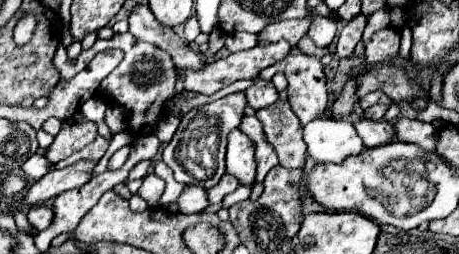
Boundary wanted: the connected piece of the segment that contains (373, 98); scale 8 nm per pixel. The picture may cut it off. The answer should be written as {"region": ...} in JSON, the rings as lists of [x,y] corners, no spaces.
{"region":[[[373,91],[373,93],[367,93],[363,99],[359,99],[361,111],[365,111],[367,107],[371,107],[375,103],[391,103],[391,101],[389,101],[389,97],[383,91]]]}

